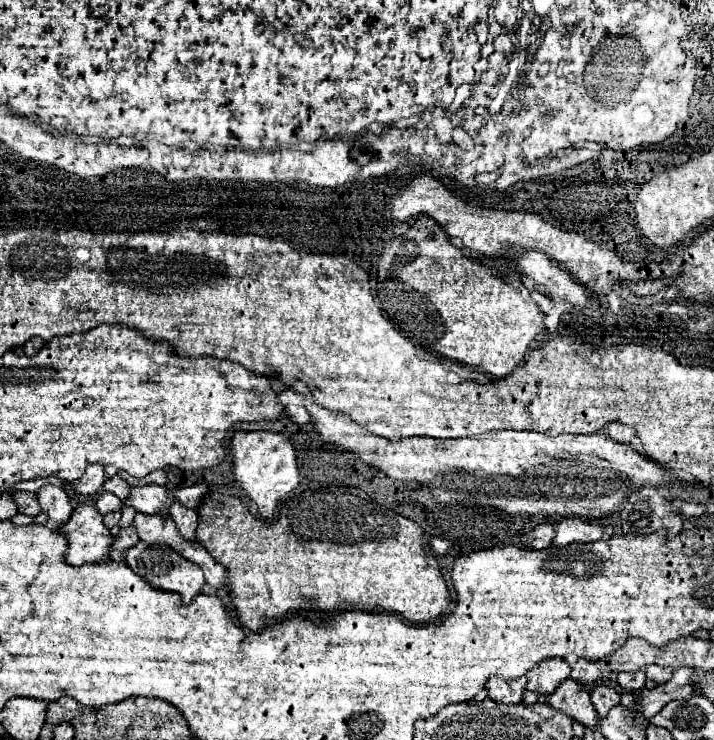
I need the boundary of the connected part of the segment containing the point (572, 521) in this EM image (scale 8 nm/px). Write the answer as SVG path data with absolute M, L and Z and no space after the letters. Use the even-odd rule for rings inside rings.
M572 516L556 524L554 546L566 546L570 542L594 542L594 540L600 540L602 534L604 534L602 524Z

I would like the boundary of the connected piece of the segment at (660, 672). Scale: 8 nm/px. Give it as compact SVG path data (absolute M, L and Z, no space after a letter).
M648 666L646 668L646 674L656 684L666 684L672 678L672 670L670 668L662 668L662 666Z

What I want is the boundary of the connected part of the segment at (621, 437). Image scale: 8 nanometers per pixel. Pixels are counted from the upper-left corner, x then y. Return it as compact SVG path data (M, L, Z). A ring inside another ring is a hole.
M610 422L608 424L608 430L610 430L610 438L616 440L616 442L630 442L634 438L634 428L628 426L628 424L620 424L620 422Z

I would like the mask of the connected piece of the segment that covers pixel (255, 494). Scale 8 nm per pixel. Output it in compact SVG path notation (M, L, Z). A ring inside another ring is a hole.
M244 432L244 444L232 442L230 452L234 456L234 478L240 484L240 490L258 506L263 517L272 518L278 500L300 482L292 442L280 432Z

